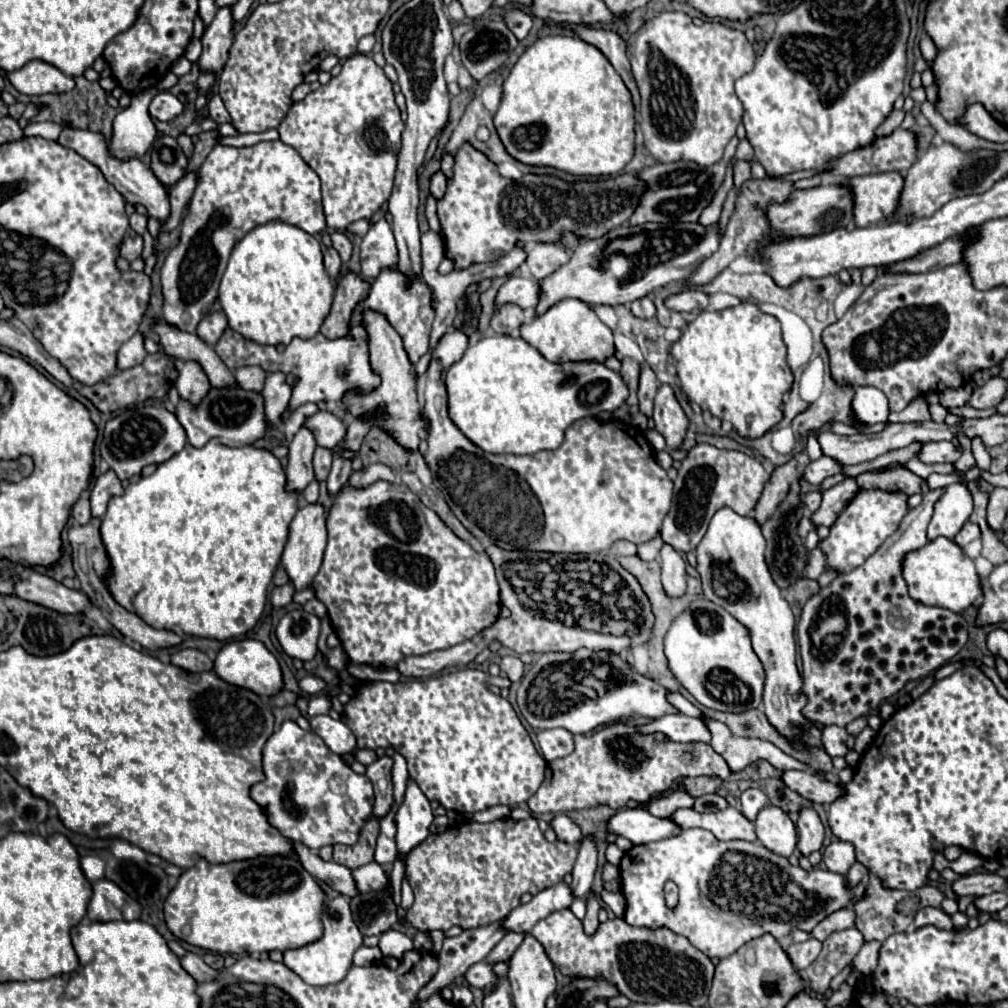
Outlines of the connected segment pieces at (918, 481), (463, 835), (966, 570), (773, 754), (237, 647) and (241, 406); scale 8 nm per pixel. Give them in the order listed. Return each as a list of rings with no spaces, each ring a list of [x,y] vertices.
[[[896,464],[894,470],[890,472],[882,472],[882,474],[874,474],[874,472],[866,472],[860,474],[856,478],[860,490],[884,490],[884,492],[902,492],[902,494],[913,494],[908,498],[908,507],[913,509],[921,503],[922,497],[920,486],[922,486],[922,478],[914,476],[912,472],[900,468]]]
[[[534,816],[526,820],[496,820],[488,824],[464,822],[454,824],[446,832],[430,834],[424,842],[410,850],[406,858],[406,878],[414,890],[414,906],[408,910],[408,920],[416,930],[448,930],[460,926],[462,930],[482,928],[502,920],[520,904],[522,894],[538,894],[554,884],[560,884],[572,872],[578,848],[566,842],[548,842],[538,828]]]
[[[944,536],[930,540],[920,550],[908,552],[902,560],[902,578],[908,584],[910,598],[914,598],[916,602],[924,606],[946,608],[958,614],[964,612],[968,606],[972,606],[974,600],[982,594],[974,562],[962,554],[958,544],[954,544],[950,538]]]
[[[705,715],[704,717],[708,728],[710,728],[710,734],[712,734],[710,746],[728,762],[728,766],[734,774],[742,772],[744,768],[748,768],[750,764],[754,764],[758,760],[768,760],[778,770],[788,770],[788,768],[800,768],[802,770],[802,768],[806,768],[804,764],[800,764],[792,756],[778,750],[772,742],[760,740],[760,738],[734,736],[726,724]]]
[[[246,638],[246,640],[234,640],[230,644],[226,644],[220,652],[218,658],[214,662],[214,672],[226,680],[228,684],[240,686],[240,688],[248,688],[258,696],[276,696],[278,692],[282,692],[284,688],[284,680],[282,680],[282,670],[278,660],[266,650],[266,646],[258,640]]]
[[[242,388],[210,390],[198,408],[192,408],[186,404],[186,400],[180,400],[176,406],[176,416],[186,430],[188,444],[194,448],[202,448],[212,438],[218,438],[224,446],[248,446],[254,440],[262,438],[268,430],[264,422],[262,396],[258,392],[246,392]]]

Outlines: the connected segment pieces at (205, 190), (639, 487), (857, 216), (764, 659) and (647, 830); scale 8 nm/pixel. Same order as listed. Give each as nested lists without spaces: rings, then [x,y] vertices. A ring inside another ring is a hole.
[[[280,140],[248,148],[216,144],[198,174],[200,182],[182,220],[180,242],[162,266],[162,318],[186,332],[196,332],[204,312],[214,304],[230,250],[250,230],[272,220],[298,226],[308,234],[326,228],[318,174]]]
[[[452,328],[448,330],[436,344],[434,352],[432,352],[432,360],[428,364],[428,370],[426,370],[426,376],[424,376],[424,416],[430,420],[430,428],[428,428],[428,436],[426,436],[426,442],[428,442],[428,448],[426,448],[426,462],[428,462],[428,468],[432,472],[432,480],[434,480],[434,486],[442,492],[446,504],[450,504],[450,510],[456,514],[456,518],[464,524],[464,528],[476,536],[482,544],[498,544],[506,550],[532,550],[532,552],[566,552],[566,554],[592,554],[592,552],[600,552],[600,550],[606,550],[610,548],[614,542],[618,540],[630,540],[634,544],[644,544],[648,540],[652,540],[654,536],[660,534],[660,526],[662,526],[662,520],[666,516],[666,512],[670,510],[670,504],[672,504],[672,480],[668,478],[666,470],[662,470],[658,464],[656,464],[656,458],[654,458],[654,450],[652,446],[648,444],[648,440],[642,436],[642,432],[638,434],[638,430],[634,426],[626,426],[622,422],[598,422],[596,418],[592,416],[584,416],[580,420],[574,422],[574,428],[572,428],[572,436],[568,432],[566,440],[562,442],[560,448],[556,450],[542,450],[542,452],[536,452],[536,454],[530,454],[530,456],[514,456],[514,454],[502,454],[502,456],[496,456],[496,454],[488,454],[488,452],[482,452],[478,446],[474,446],[470,440],[466,440],[466,436],[462,436],[462,432],[456,428],[456,424],[448,418],[448,406],[446,406],[446,386],[444,386],[444,374],[446,370],[458,362],[462,358],[462,352],[468,348],[468,336],[458,330],[458,328]]]
[[[882,172],[870,176],[856,176],[840,182],[848,188],[854,200],[854,224],[876,226],[886,224],[892,216],[904,178],[898,172]]]
[[[722,508],[710,520],[708,532],[702,538],[702,544],[696,548],[698,558],[698,574],[702,578],[704,596],[728,610],[738,622],[742,622],[750,630],[752,648],[766,670],[766,684],[764,684],[764,708],[768,722],[776,728],[780,736],[784,736],[792,744],[800,744],[806,748],[804,730],[812,728],[814,722],[808,720],[802,708],[808,704],[808,696],[802,692],[802,676],[796,666],[796,640],[794,640],[794,616],[788,602],[782,598],[780,588],[774,584],[768,566],[764,562],[764,536],[760,526],[752,518],[742,518],[730,508]],[[716,566],[728,566],[744,584],[746,592],[736,596],[734,602],[728,598],[718,598],[712,588],[712,570]]]
[[[640,808],[618,810],[606,820],[606,828],[610,834],[628,838],[632,844],[648,844],[680,834],[680,828],[670,818],[656,818]]]

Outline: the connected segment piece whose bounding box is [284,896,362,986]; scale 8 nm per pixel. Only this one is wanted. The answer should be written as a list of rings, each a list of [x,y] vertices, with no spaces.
[[[336,896],[336,898],[324,902],[322,924],[324,924],[322,938],[306,944],[302,948],[284,952],[284,964],[310,986],[328,986],[328,984],[340,982],[346,976],[348,968],[352,966],[354,952],[362,946],[362,934],[352,920],[350,904],[344,896]]]

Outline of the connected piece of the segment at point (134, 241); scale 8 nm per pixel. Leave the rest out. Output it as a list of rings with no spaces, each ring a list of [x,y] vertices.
[[[132,234],[132,236],[126,236],[122,246],[120,246],[120,256],[126,258],[128,262],[136,260],[138,256],[142,254],[142,236],[138,234]]]

